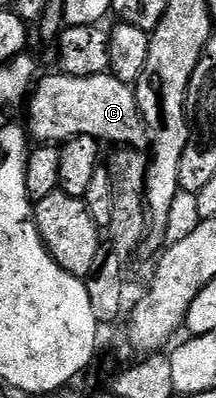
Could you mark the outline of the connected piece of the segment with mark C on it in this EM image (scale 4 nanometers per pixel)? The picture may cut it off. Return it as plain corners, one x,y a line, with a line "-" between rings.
55,71
52,77
47,77
34,86
33,96
30,98
31,110
28,111
27,117
31,120
29,124
29,133
32,138
36,137
39,143
62,143
80,137
89,135
100,143
112,141
115,147
139,147
142,141
149,137
147,124
143,122
141,111
137,107
135,90
132,86
121,83
110,72
92,77
70,77
68,73

